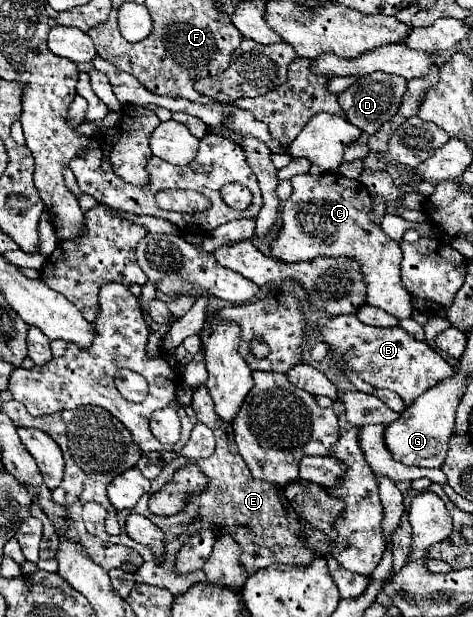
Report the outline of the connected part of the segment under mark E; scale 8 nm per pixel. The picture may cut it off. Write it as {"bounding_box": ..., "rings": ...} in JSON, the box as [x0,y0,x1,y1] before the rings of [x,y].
{"bounding_box":[82,385,319,597],"rings":[[[199,385],[193,393],[193,401],[191,407],[197,415],[199,421],[203,421],[213,433],[215,433],[215,453],[209,459],[199,459],[193,461],[197,463],[203,473],[209,477],[209,489],[207,493],[201,493],[199,497],[193,497],[187,507],[177,513],[177,517],[155,517],[149,513],[147,509],[147,501],[149,495],[143,495],[139,499],[139,503],[131,509],[131,513],[141,513],[143,517],[151,519],[163,533],[165,533],[165,563],[163,565],[155,565],[153,563],[153,555],[147,547],[135,543],[133,539],[127,537],[125,527],[121,527],[121,533],[117,537],[109,537],[107,531],[103,529],[103,507],[99,503],[86,503],[83,506],[82,519],[85,527],[91,535],[97,535],[103,541],[111,541],[111,543],[121,543],[127,547],[133,547],[141,553],[143,557],[143,565],[139,567],[139,571],[133,573],[135,583],[147,583],[147,585],[155,585],[155,587],[165,587],[169,589],[175,597],[181,593],[187,593],[189,587],[193,587],[195,583],[209,583],[209,579],[205,577],[203,571],[195,571],[195,573],[175,573],[175,555],[181,549],[181,541],[173,541],[179,537],[193,537],[199,531],[215,531],[215,537],[225,535],[225,531],[231,531],[229,535],[233,535],[233,539],[239,543],[241,547],[241,555],[239,555],[239,563],[243,567],[243,571],[247,575],[269,567],[273,563],[283,563],[283,565],[293,565],[293,567],[305,567],[311,561],[315,561],[319,555],[315,555],[313,549],[309,549],[303,541],[303,531],[297,519],[297,513],[291,509],[291,505],[287,505],[287,499],[283,497],[283,489],[279,489],[277,485],[269,485],[267,481],[257,481],[251,477],[249,467],[245,465],[243,457],[237,451],[235,445],[235,437],[233,437],[233,427],[223,425],[223,421],[219,421],[219,417],[215,417],[213,413],[213,401],[207,395],[207,387]]]}

